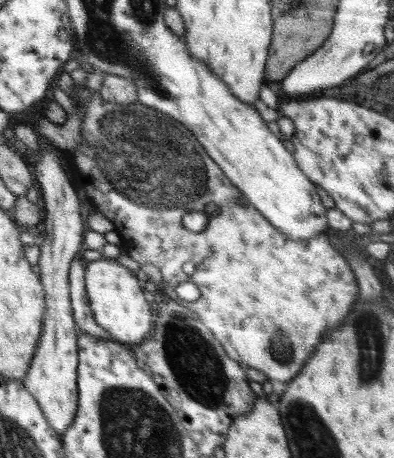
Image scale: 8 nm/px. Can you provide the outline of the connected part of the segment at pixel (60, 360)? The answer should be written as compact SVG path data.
M41 150L37 163L31 168L44 196L46 220L43 221L43 235L40 241L40 256L36 266L42 284L46 284L45 300L50 300L50 320L46 320L46 340L42 340L42 352L38 360L32 360L29 372L22 380L28 392L41 406L48 424L62 438L74 423L80 403L77 388L77 368L80 354L77 345L77 323L73 316L72 296L69 293L69 270L79 254L84 236L84 224L80 216L80 202L76 192L62 168L58 150Z

